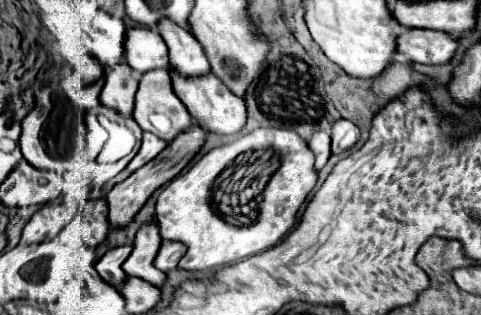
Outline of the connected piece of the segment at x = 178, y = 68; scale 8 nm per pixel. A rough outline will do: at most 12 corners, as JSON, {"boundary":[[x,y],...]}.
{"boundary":[[171,20],[159,22],[171,70],[201,76],[209,62],[195,36]]}

